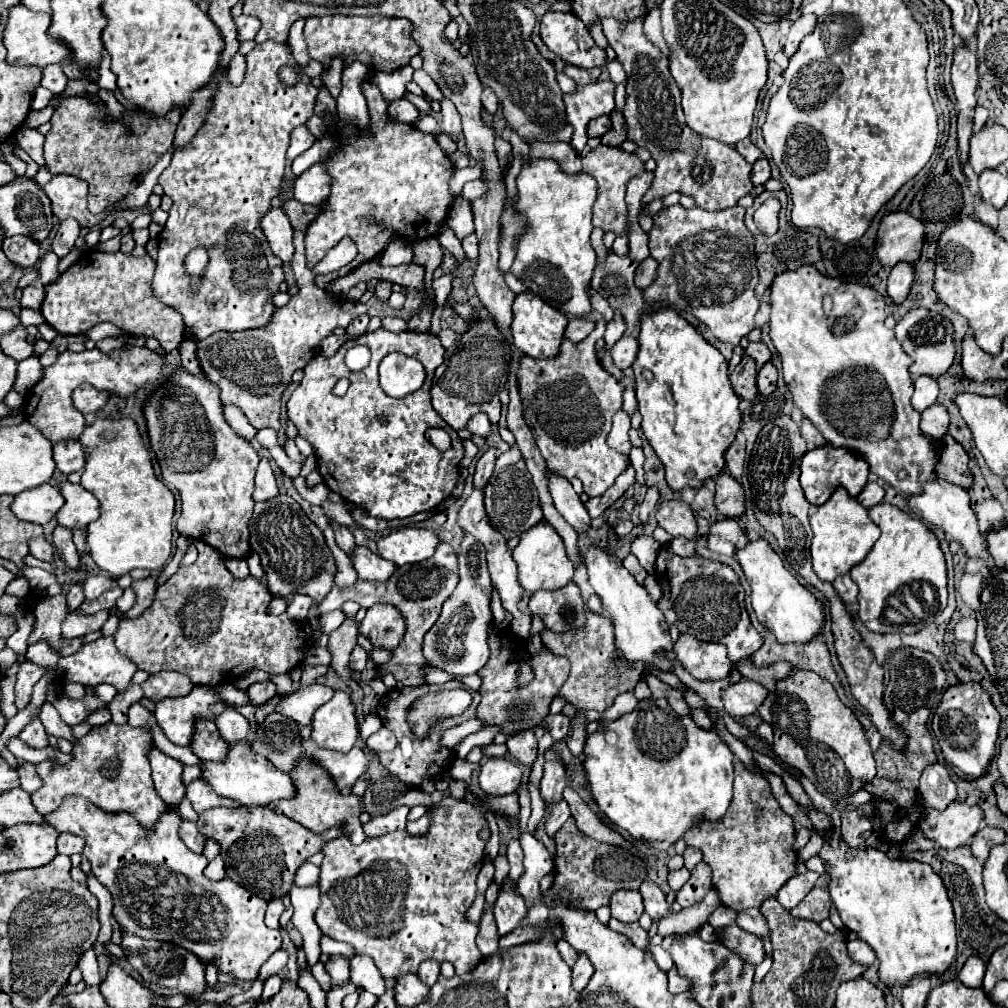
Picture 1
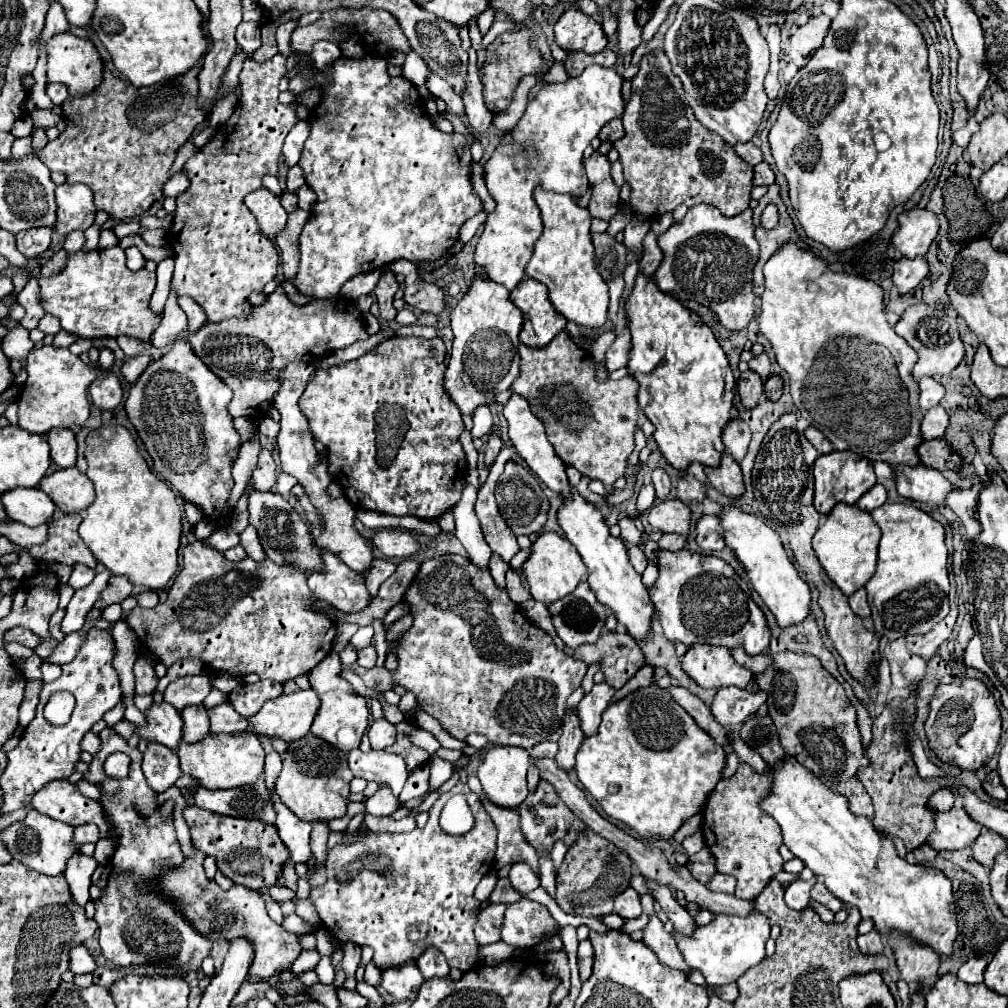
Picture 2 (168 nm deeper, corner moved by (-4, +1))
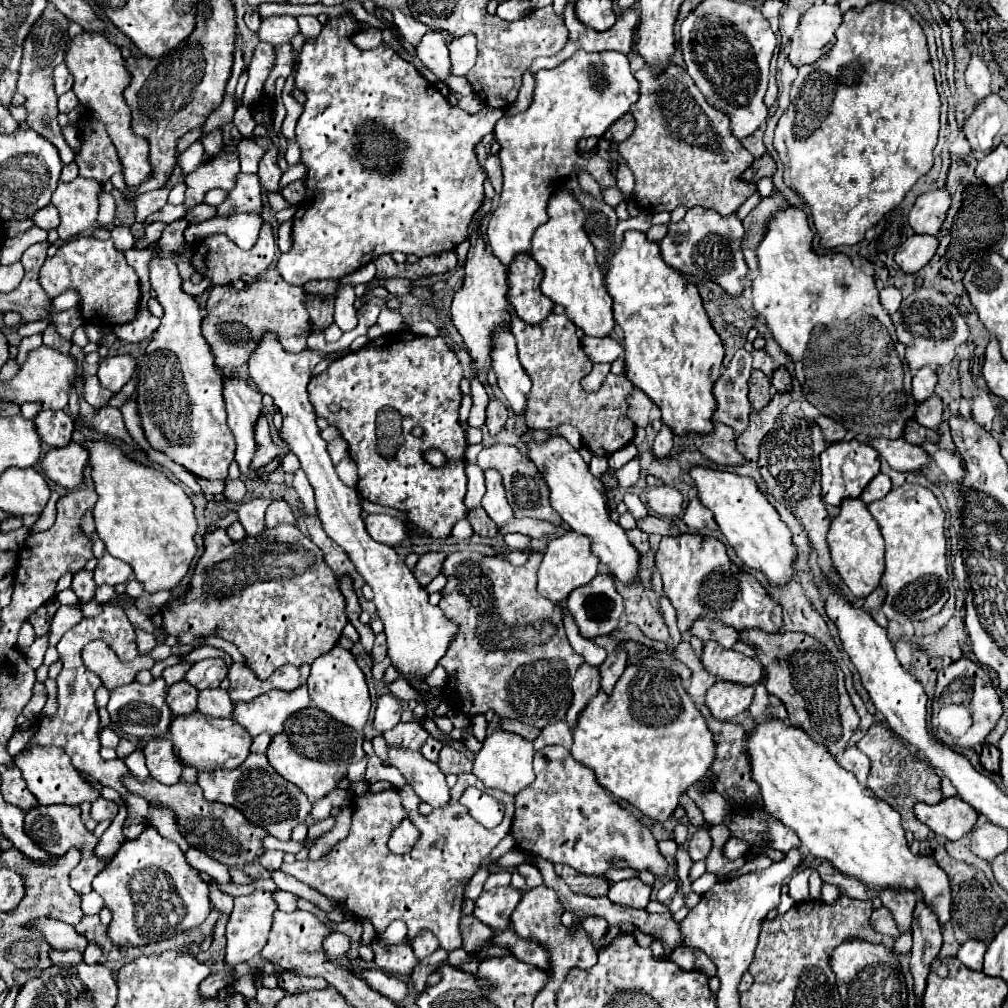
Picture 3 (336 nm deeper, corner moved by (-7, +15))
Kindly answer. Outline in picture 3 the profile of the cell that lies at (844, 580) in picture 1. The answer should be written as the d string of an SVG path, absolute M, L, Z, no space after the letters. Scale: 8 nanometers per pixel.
M879 587L879 589L875 589L867 599L863 599L863 603L861 603L861 607L881 625L881 627L887 627L887 617L883 615L883 611L881 611L881 605L883 605L883 601L885 601L885 593L883 593L883 589Z

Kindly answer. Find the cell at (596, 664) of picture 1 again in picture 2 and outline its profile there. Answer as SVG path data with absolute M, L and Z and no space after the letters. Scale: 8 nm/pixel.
M602 631L596 643L580 645L574 651L574 657L588 665L600 663L606 683L612 689L620 689L646 663L638 643L628 633L618 631Z

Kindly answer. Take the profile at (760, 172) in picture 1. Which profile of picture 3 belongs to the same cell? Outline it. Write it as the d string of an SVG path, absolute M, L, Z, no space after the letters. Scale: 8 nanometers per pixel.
M765 153L763 157L753 161L753 165L743 173L743 179L751 181L751 183L757 183L763 177L773 177L773 173L775 173L775 161L769 153Z

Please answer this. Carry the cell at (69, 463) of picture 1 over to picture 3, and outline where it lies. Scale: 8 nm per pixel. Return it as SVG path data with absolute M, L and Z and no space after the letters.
M39 411L33 419L39 439L49 447L63 447L71 441L73 417L65 411Z

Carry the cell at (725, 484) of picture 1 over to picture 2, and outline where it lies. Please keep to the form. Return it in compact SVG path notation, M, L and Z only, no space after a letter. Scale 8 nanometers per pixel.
M724 455L718 469L706 467L706 475L710 479L710 485L728 497L742 497L744 495L744 481L740 465L730 457Z

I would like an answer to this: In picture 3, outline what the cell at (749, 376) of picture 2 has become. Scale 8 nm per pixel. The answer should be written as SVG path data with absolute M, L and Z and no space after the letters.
M753 371L751 373L751 381L749 381L749 401L755 409L763 409L765 405L769 405L771 401L771 393L769 393L771 381L763 371Z

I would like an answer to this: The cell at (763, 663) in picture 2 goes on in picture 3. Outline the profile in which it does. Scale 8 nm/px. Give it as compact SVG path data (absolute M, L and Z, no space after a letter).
M703 617L691 625L689 633L703 639L703 641L713 639L719 645L723 645L725 649L733 649L733 643L737 643L737 637L739 637L737 629L723 625L723 621L705 621Z

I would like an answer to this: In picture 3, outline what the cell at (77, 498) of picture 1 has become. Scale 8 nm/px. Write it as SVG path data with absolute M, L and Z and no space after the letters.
M69 441L65 447L53 447L45 453L41 467L47 479L63 489L75 489L83 481L83 469L89 453L83 445Z

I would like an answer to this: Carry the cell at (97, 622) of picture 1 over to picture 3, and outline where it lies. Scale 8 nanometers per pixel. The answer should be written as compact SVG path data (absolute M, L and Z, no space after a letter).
M101 585L95 589L95 601L97 603L109 603L115 597L115 589L109 585Z

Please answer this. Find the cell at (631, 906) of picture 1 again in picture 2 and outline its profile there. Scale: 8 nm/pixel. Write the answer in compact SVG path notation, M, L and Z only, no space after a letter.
M628 887L624 893L620 893L614 899L614 911L620 917L628 917L628 919L640 917L640 913L642 913L642 909L640 909L640 895L632 887Z

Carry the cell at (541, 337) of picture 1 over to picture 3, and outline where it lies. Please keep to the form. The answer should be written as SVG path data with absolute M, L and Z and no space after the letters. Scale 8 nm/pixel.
M527 253L515 255L511 265L507 267L507 281L509 291L507 299L513 311L525 321L525 323L539 323L547 315L551 315L553 301L543 297L539 283L543 279L541 267L535 263L535 259Z

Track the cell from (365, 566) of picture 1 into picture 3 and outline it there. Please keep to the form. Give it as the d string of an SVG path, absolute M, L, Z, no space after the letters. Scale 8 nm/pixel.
M425 553L419 559L419 563L415 567L415 577L419 579L421 585L429 585L441 573L445 557L447 557L445 553Z

